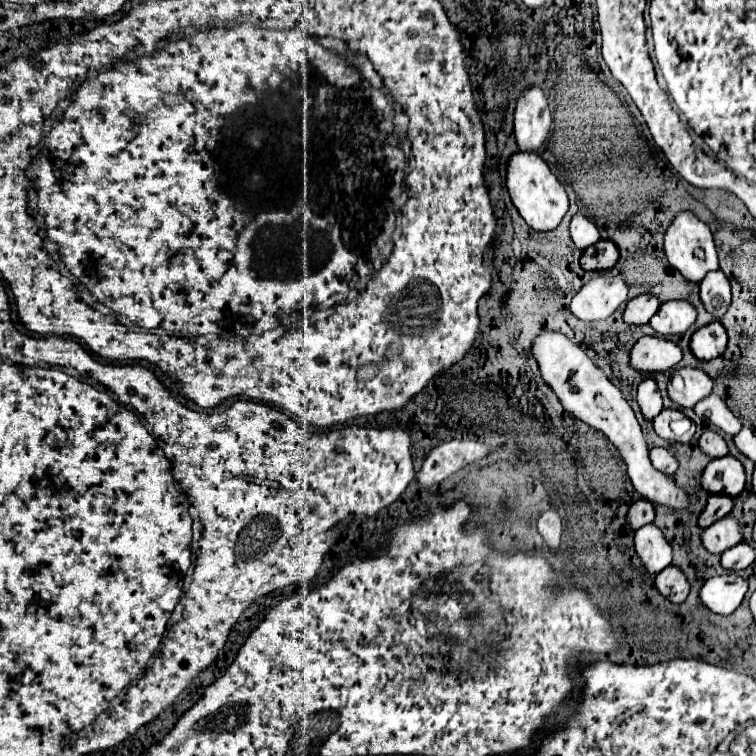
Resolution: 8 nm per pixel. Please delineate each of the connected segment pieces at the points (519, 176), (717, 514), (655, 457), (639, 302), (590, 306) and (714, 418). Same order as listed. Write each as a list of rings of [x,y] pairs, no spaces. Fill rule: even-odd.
[[[516,152],[508,158],[506,186],[510,192],[512,204],[518,208],[520,216],[538,232],[554,230],[564,218],[564,214],[568,212],[568,194],[564,186],[550,172],[548,164],[534,152]]]
[[[712,494],[704,506],[704,510],[698,516],[698,526],[700,528],[708,528],[710,524],[718,522],[720,518],[724,518],[734,506],[734,500],[730,496],[724,494]]]
[[[652,448],[650,450],[650,462],[652,462],[652,466],[656,470],[660,470],[660,472],[664,472],[668,476],[672,476],[676,472],[676,468],[678,468],[676,458],[666,448]]]
[[[642,294],[632,298],[626,304],[626,310],[622,314],[626,324],[634,324],[634,326],[644,326],[650,322],[650,318],[656,314],[656,310],[660,308],[660,302],[656,296],[652,294]]]
[[[598,274],[572,298],[570,312],[586,322],[606,320],[622,302],[626,302],[626,296],[628,286],[622,278]]]
[[[710,394],[706,400],[698,402],[694,406],[694,412],[730,436],[736,436],[742,430],[742,422],[728,410],[724,400],[718,398],[716,394]]]

